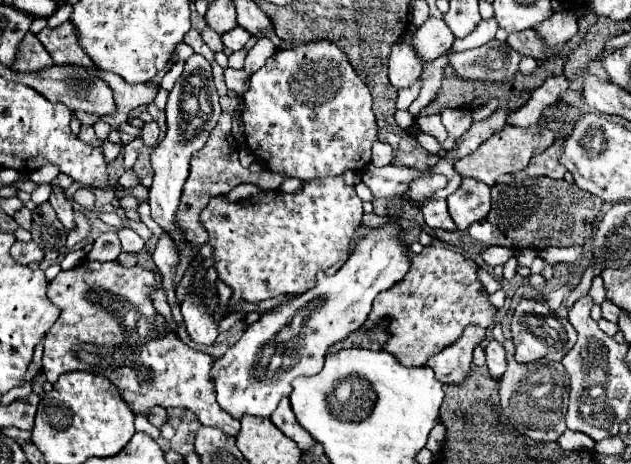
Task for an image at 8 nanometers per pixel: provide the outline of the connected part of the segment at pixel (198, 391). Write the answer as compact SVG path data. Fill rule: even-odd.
M85 260L73 270L59 272L47 286L49 300L61 310L59 320L51 326L43 344L43 374L47 382L55 384L61 374L71 370L103 374L117 386L131 410L139 410L135 412L135 430L151 438L159 436L157 428L147 422L147 410L153 406L187 408L203 426L213 426L229 436L237 436L239 422L229 420L213 396L209 368L215 360L209 354L187 348L173 336L165 318L157 314L149 300L153 280L151 270L141 266L125 268L119 262ZM127 342L139 348L127 348ZM117 350L119 356L113 356Z

